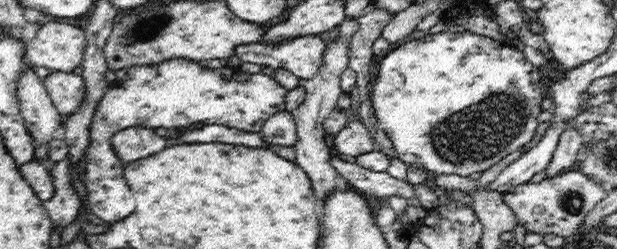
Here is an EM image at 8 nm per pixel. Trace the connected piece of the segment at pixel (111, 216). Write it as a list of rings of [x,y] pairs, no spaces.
[[[170,59],[152,66],[133,66],[127,69],[128,74],[119,84],[107,90],[101,102],[95,107],[95,115],[89,125],[89,145],[86,149],[83,180],[88,191],[89,209],[95,216],[111,224],[123,219],[125,213],[131,211],[131,191],[123,181],[123,163],[117,158],[111,147],[113,135],[124,129],[134,127],[191,127],[193,123],[207,123],[207,125],[226,125],[243,131],[259,132],[265,121],[279,111],[285,110],[285,90],[272,76],[249,74],[239,68],[225,66],[222,69],[203,68],[193,60]]]

